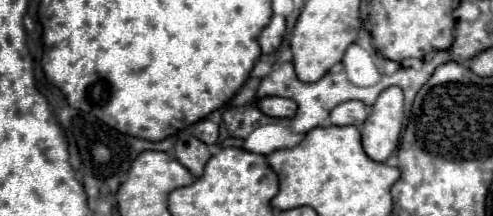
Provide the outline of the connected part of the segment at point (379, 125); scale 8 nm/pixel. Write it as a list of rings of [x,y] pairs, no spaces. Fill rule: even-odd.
[[[388,87],[380,93],[376,103],[372,105],[372,113],[364,121],[360,135],[362,135],[362,145],[364,151],[370,159],[374,161],[386,161],[390,153],[398,147],[400,133],[402,133],[402,121],[404,121],[404,93],[400,87]]]

